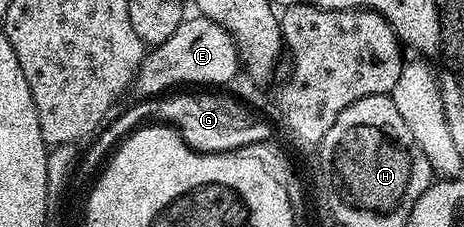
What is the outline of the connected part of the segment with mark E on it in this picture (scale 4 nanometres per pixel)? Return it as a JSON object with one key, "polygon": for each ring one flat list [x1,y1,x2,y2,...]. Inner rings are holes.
{"polygon":[[196,18,182,19,179,29,175,29,165,43,160,43,146,54,133,79,132,94,157,97,170,89,180,88,177,87,180,83,229,83,236,77,237,71,239,75,239,56,233,35,215,21]]}

